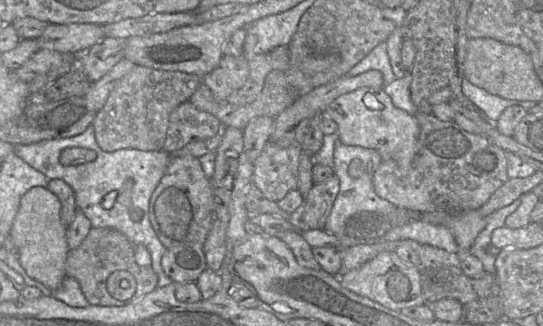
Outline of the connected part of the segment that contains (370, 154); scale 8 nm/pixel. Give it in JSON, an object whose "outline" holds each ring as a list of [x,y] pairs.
{"outline":[[[340,139],[335,145],[332,169],[334,175],[340,180],[340,191],[324,230],[339,239],[341,249],[365,243],[365,241],[360,241],[347,234],[347,225],[352,219],[368,213],[388,215],[397,209],[392,203],[380,198],[374,190],[373,176],[381,161],[380,154],[374,149],[361,146],[347,146]]]}

